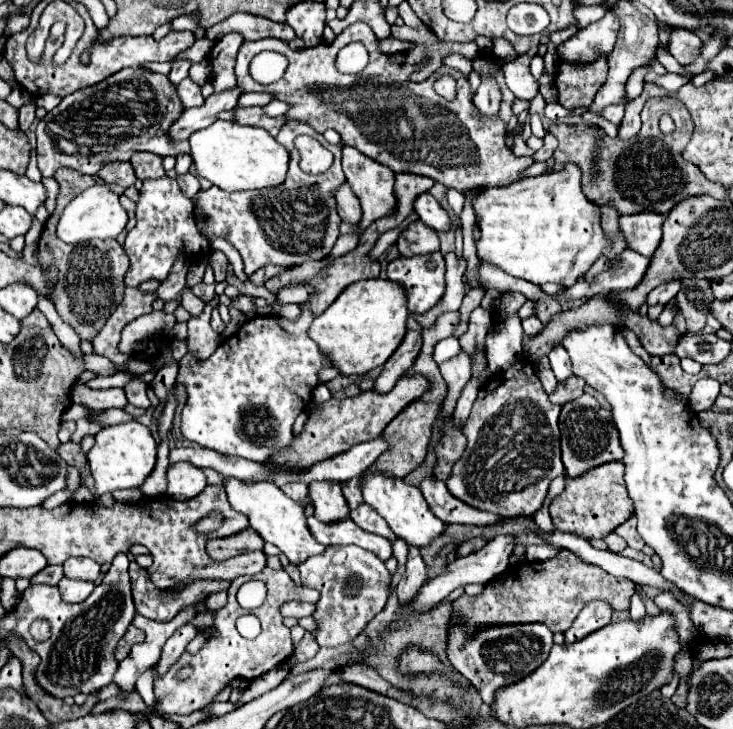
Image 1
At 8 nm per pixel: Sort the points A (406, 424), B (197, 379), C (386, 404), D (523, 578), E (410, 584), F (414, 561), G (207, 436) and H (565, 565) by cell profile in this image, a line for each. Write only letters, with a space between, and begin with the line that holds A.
A
B G
C
D H
E F

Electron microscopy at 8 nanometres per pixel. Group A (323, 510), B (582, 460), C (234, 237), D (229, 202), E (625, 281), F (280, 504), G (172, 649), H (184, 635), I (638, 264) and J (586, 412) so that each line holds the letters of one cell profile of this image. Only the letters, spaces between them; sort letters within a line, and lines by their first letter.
A
B J
C D
E I
F
G H

